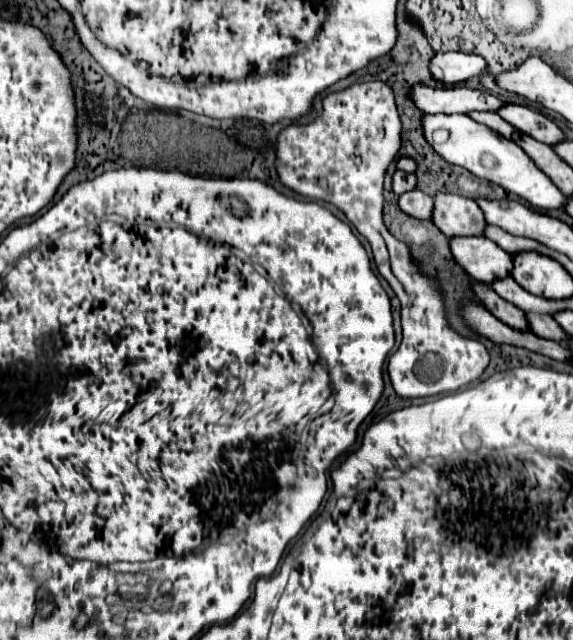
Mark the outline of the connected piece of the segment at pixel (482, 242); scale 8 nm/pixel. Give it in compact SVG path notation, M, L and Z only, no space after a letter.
M453 238L451 250L455 260L483 284L493 284L511 274L513 256L489 238Z

